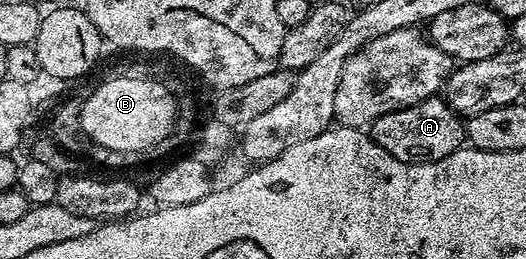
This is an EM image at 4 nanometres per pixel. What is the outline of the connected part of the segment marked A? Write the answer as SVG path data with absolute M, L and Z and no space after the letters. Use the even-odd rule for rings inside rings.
M432 97L425 101L417 101L417 105L387 109L387 112L376 114L369 125L369 134L373 142L381 145L385 153L397 157L397 161L406 163L432 163L441 161L441 157L449 157L465 143L465 123L457 112L448 105L446 98Z

